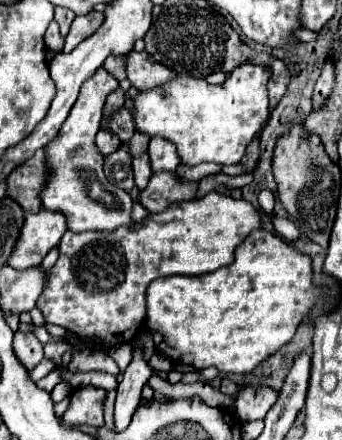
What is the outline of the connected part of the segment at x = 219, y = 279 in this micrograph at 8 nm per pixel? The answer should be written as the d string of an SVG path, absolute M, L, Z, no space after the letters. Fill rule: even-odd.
M264 229L252 231L234 251L234 263L214 273L186 277L160 277L146 289L144 329L152 335L156 351L186 367L216 367L220 373L250 373L266 357L286 345L300 321L310 313L320 289L312 285L312 263L280 235Z

